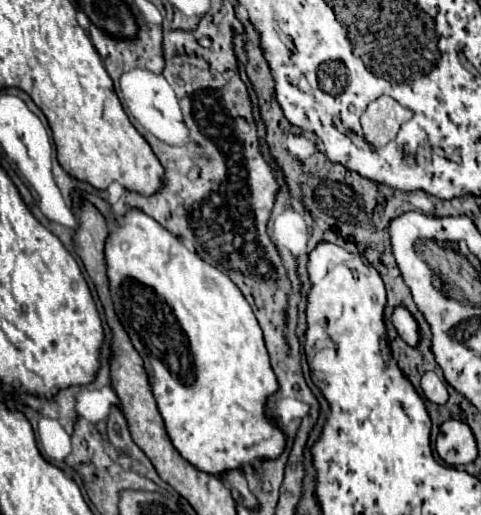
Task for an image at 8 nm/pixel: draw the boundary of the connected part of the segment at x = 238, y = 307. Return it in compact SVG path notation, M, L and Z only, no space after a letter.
M129 209L125 211L123 217L119 217L115 221L115 229L109 231L109 237L105 241L105 267L107 267L107 279L109 279L109 291L111 291L111 301L115 305L115 313L123 325L123 329L127 331L127 335L131 337L133 347L137 349L137 353L141 355L143 363L145 363L145 371L149 377L149 385L157 403L157 409L165 421L165 429L167 435L171 439L171 443L175 445L175 449L197 469L211 473L211 475L221 475L221 471L229 471L229 467L237 467L241 469L243 463L253 463L255 459L267 457L267 459L275 459L277 455L281 455L283 447L285 447L285 435L281 433L281 429L269 421L265 417L265 401L269 395L273 395L279 385L275 379L275 373L269 365L269 355L265 349L265 341L263 341L263 331L249 307L249 303L245 301L245 297L241 295L239 287L221 271L217 271L213 265L205 263L201 257L197 257L195 253L191 253L189 249L185 249L181 245L181 241L169 233L165 227L161 227L153 217L145 215L139 209Z

